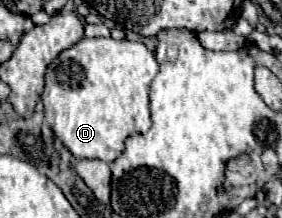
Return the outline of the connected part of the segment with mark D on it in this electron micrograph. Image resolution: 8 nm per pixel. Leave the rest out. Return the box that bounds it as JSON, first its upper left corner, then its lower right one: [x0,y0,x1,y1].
[41,38,159,164]

